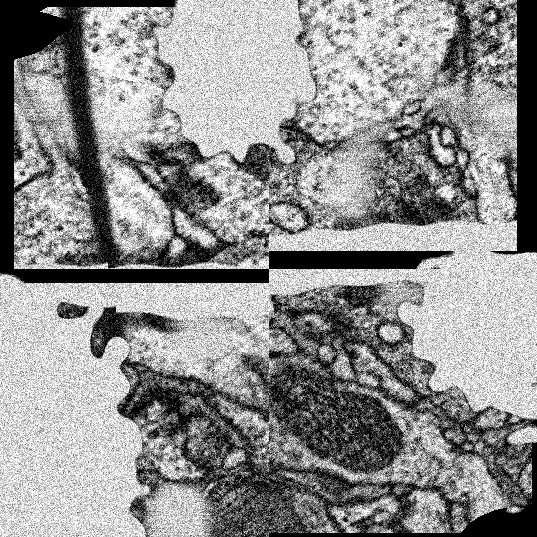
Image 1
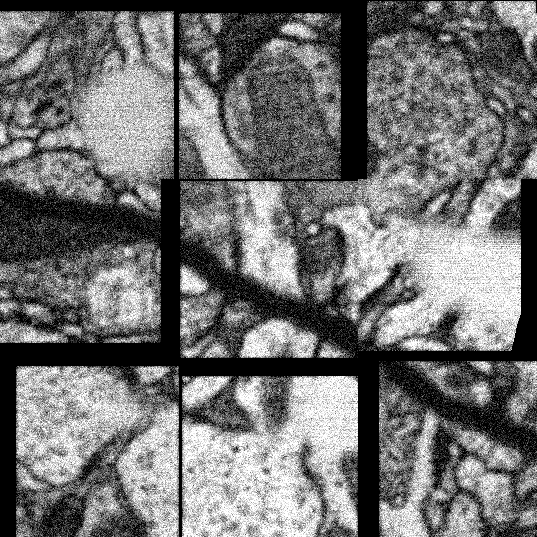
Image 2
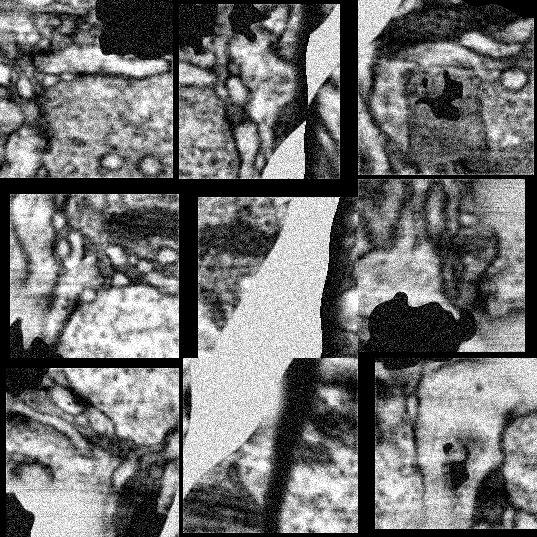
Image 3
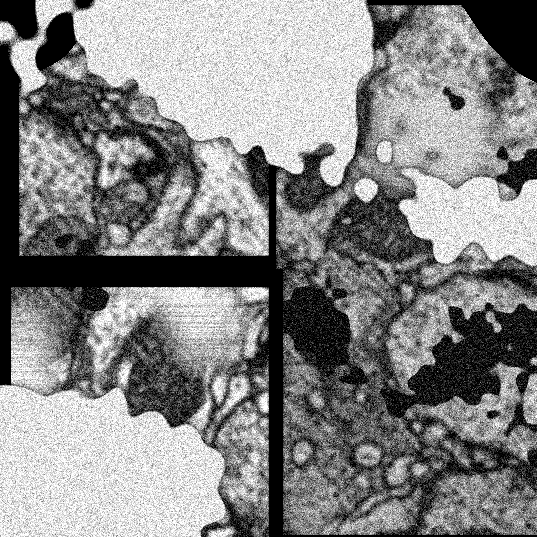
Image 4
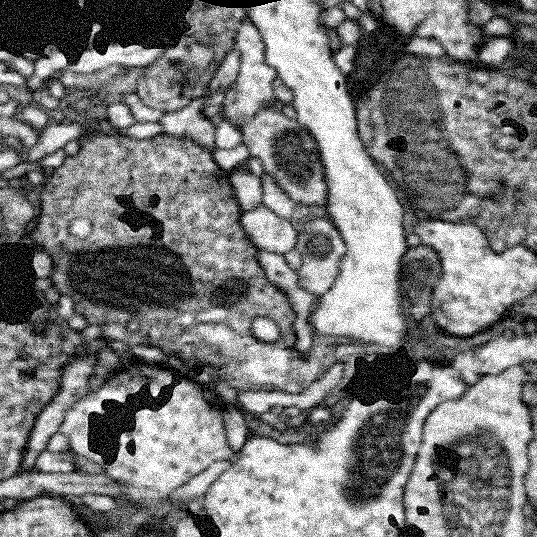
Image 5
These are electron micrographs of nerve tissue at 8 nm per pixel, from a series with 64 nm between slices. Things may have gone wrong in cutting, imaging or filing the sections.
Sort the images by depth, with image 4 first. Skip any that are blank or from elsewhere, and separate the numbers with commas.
4, 1, 3, 2, 5

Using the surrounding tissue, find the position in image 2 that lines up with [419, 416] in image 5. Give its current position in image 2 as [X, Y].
[310, 347]

